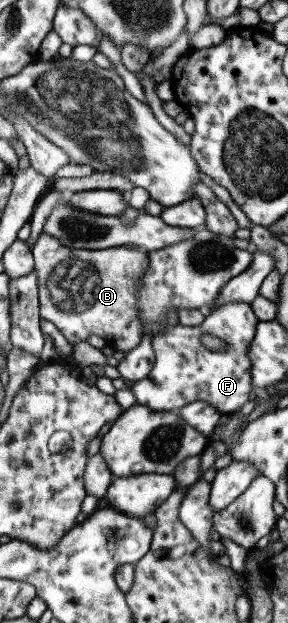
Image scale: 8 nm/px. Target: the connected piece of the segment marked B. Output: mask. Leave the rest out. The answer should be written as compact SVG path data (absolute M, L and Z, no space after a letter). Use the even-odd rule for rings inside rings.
M40 233L38 237L36 237L36 241L32 243L32 247L30 247L30 255L33 257L33 269L36 270L36 279L37 279L37 297L39 302L39 318L44 319L45 321L50 321L60 334L66 338L67 343L72 345L79 343L79 341L86 341L86 338L90 336L90 334L96 334L98 337L102 338L106 341L106 345L112 346L116 348L116 351L130 352L140 340L142 340L141 333L141 324L139 323L139 312L135 309L135 297L137 297L137 290L135 289L135 281L136 276L140 274L144 274L144 268L146 268L146 264L148 264L148 257L145 251L140 250L139 248L128 248L128 246L118 246L108 249L98 249L98 250L88 250L88 249L70 249L70 247L64 247L64 245L60 245L60 241L58 239L54 239L54 237L50 237L50 235L46 235L46 233Z

